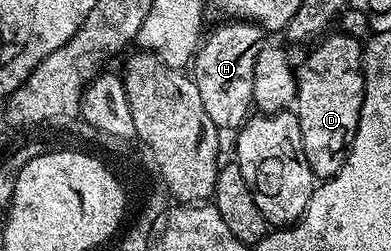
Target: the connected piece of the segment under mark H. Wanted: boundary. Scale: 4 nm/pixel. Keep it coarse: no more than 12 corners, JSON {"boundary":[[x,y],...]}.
{"boundary":[[224,21],[197,50],[194,78],[210,121],[248,122],[259,23]]}

